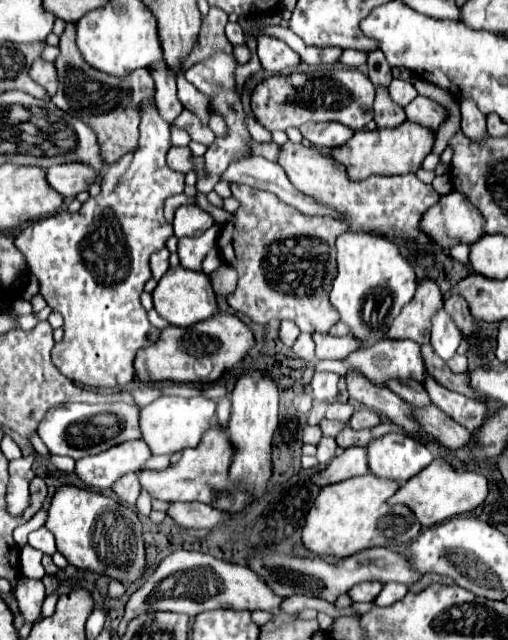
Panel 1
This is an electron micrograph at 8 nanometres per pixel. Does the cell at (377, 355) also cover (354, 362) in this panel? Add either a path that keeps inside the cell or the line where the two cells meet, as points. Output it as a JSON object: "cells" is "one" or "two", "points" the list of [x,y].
{"cells":"one","points":[[365,358]]}

